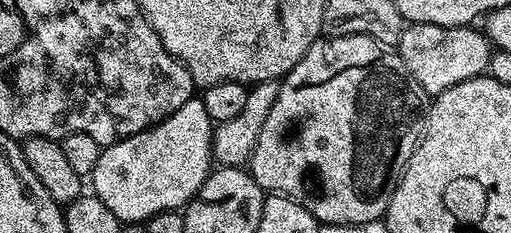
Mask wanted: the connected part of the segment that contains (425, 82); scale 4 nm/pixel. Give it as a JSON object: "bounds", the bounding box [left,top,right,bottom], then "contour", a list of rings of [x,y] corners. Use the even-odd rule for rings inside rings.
{"bounds":[398,23,494,97],"contour":[[[408,23],[400,34],[398,50],[402,65],[410,69],[414,81],[422,85],[425,96],[428,97],[441,95],[446,89],[462,81],[485,74],[489,70],[488,62],[494,54],[488,36],[475,26],[443,27],[429,23]]]}

